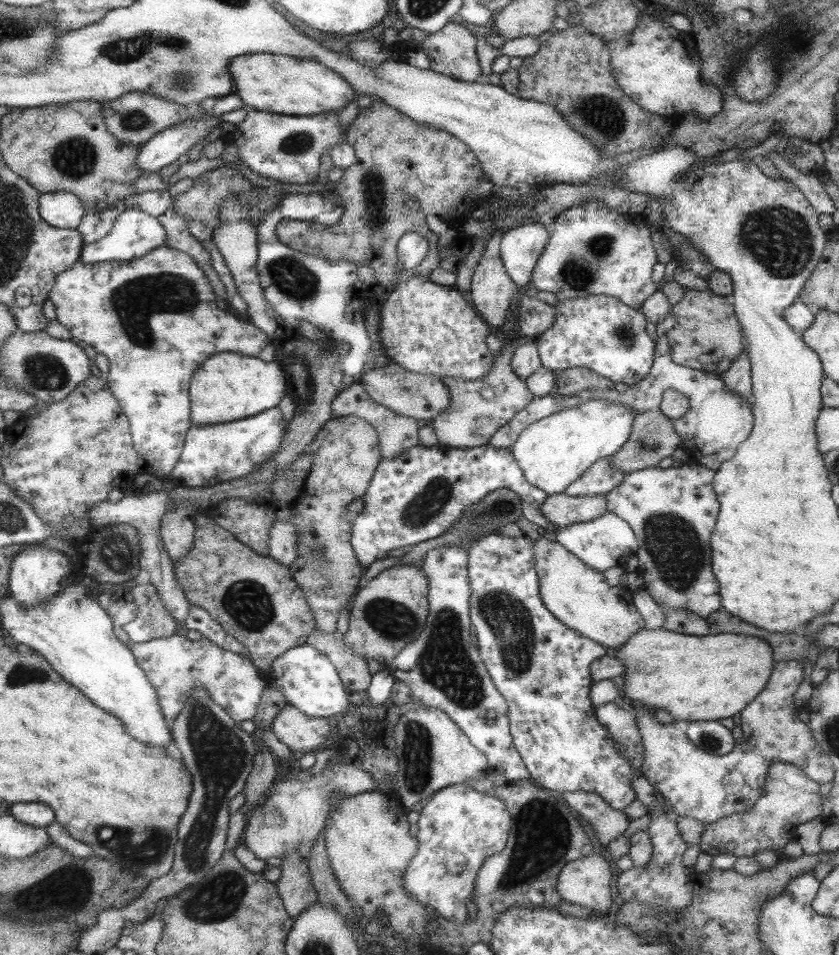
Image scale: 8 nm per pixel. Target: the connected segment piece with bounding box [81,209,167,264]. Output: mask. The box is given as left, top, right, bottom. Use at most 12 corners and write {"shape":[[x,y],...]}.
{"shape":[[140,209],[85,246],[88,264],[132,262],[164,246],[166,229]]}

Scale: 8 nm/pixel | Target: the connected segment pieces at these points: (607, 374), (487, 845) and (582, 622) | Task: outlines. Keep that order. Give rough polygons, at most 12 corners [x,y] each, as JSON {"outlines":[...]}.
{"outlines":[[[619,298],[559,300],[541,364],[640,383],[656,346]],[[466,783],[420,812],[404,886],[444,919],[466,902],[514,818]],[[536,539],[546,608],[608,648],[646,625],[628,598],[557,540]]]}

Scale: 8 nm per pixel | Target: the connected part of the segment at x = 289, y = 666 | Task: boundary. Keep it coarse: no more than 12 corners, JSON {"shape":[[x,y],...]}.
{"shape":[[308,643],[263,678],[312,718],[352,707],[334,663]]}

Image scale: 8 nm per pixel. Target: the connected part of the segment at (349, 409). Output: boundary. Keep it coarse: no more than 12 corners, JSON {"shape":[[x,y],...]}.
{"shape":[[359,382],[331,402],[334,417],[354,415],[379,431],[395,458],[419,444],[418,419],[369,398]]}

